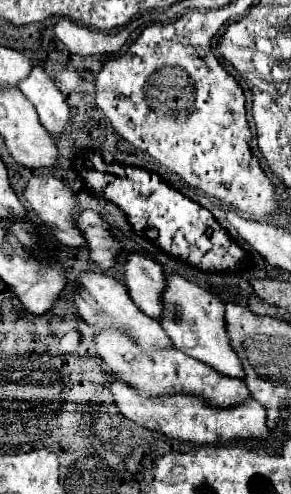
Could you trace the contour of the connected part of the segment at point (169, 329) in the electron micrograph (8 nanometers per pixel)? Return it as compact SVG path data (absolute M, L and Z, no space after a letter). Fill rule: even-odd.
M167 274L167 290L163 294L163 306L165 310L159 322L179 350L185 350L185 354L205 362L207 366L213 366L213 370L217 370L219 374L227 374L231 378L241 380L245 378L245 372L241 370L241 360L229 346L229 336L223 318L225 304L217 296L185 278Z

